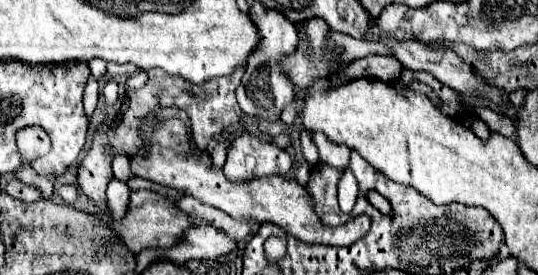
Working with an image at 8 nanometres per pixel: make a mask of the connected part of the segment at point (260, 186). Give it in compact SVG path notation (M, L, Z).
M154 108L150 116L142 120L140 138L144 140L144 150L142 154L138 152L130 158L130 168L134 176L146 178L160 186L176 188L204 204L224 210L236 220L254 220L260 224L272 222L282 226L288 234L300 238L302 242L322 242L330 246L352 246L370 230L370 218L364 214L350 218L344 226L324 228L312 210L310 198L306 196L306 188L294 180L286 180L284 176L252 178L252 182L230 182L222 174L222 170L216 170L212 166L208 150L198 150L192 144L190 118L178 108Z

